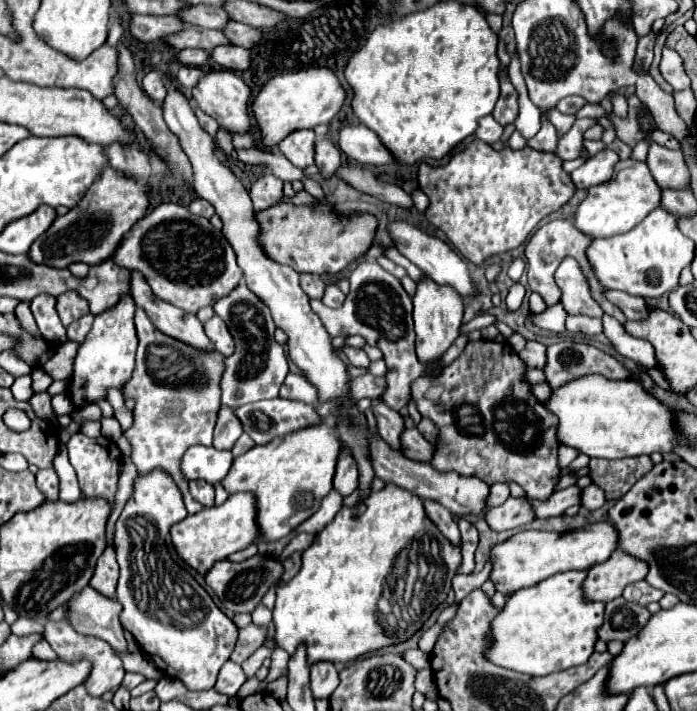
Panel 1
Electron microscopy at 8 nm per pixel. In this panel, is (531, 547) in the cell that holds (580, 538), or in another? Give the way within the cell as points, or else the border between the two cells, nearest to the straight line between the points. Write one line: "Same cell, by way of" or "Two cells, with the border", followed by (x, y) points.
Same cell, by way of (528, 551)

